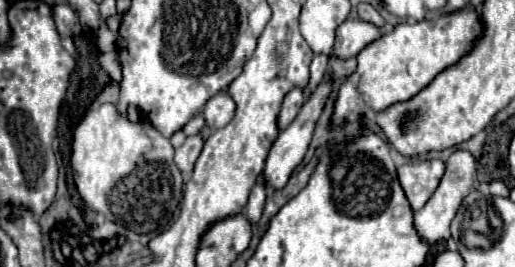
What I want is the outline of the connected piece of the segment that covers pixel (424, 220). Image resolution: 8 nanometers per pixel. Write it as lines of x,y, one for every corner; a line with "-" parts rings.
459,149
447,159
445,175
443,175
437,191
431,195
431,199
425,203
425,207
415,213
415,229
417,229
417,233
421,235
423,241
435,243
439,239
449,239
449,235
451,235
449,225
451,225
453,217
457,215
457,209
461,207
463,199
473,191
475,171
477,171
477,159
469,151

